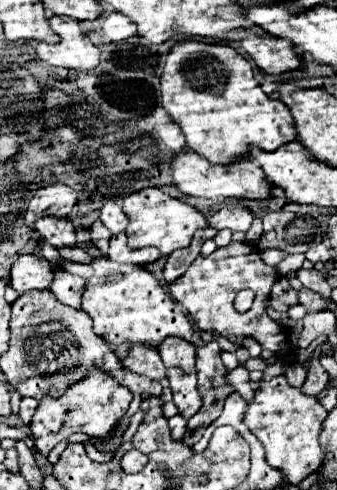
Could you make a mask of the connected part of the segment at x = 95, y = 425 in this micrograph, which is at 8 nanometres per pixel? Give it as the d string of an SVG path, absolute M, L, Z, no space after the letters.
M93 370L89 376L77 384L73 384L63 398L53 400L51 396L45 396L33 416L31 432L35 438L35 448L39 454L47 456L61 440L69 438L75 432L83 432L87 436L105 436L111 432L111 428L125 416L129 404L133 400L133 394L129 388L123 388L105 372Z

